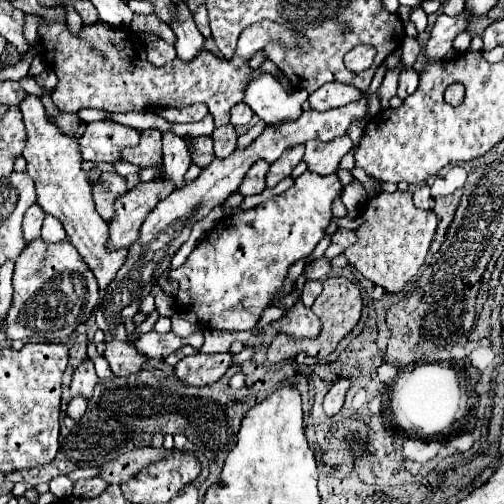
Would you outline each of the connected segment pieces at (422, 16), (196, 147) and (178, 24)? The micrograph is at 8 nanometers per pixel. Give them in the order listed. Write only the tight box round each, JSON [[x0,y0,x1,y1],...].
[[410,6,428,33],[187,137,213,169],[171,1,205,61]]

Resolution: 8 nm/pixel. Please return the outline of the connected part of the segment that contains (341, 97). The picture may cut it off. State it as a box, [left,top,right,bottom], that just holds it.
[309,83,363,111]

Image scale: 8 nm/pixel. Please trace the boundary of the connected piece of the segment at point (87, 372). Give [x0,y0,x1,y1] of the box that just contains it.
[71,358,98,399]

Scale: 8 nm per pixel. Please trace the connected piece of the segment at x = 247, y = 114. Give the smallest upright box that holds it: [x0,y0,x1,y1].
[231,103,253,125]

